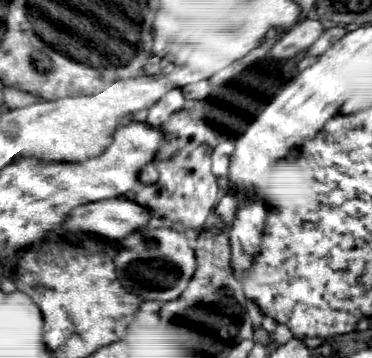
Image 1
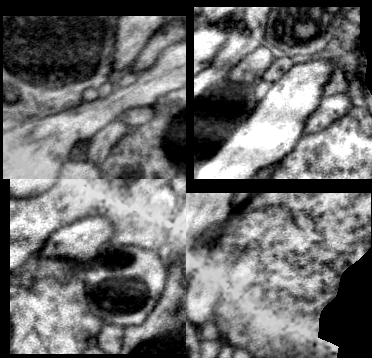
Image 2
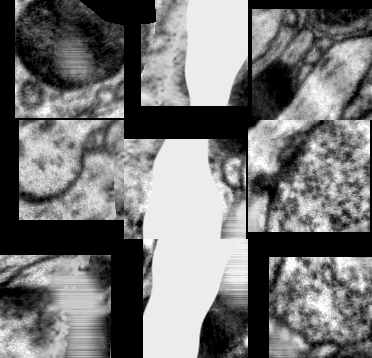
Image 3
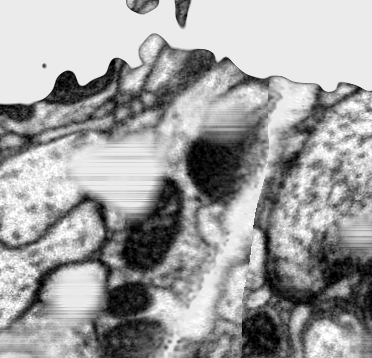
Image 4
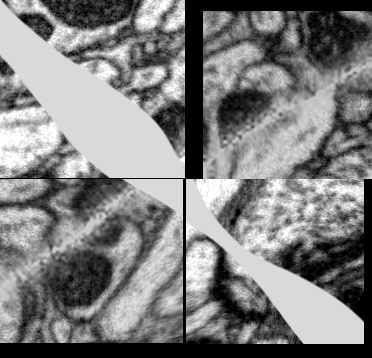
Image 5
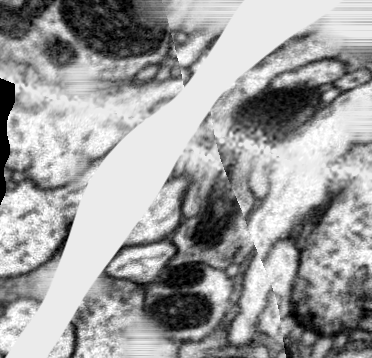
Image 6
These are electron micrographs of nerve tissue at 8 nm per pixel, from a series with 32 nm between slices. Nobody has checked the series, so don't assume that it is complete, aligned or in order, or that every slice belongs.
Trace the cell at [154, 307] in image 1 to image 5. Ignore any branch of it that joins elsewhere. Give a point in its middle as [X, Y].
[62, 330]

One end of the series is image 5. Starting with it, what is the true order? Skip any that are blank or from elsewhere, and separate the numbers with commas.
5, 4, 6, 2, 3, 1

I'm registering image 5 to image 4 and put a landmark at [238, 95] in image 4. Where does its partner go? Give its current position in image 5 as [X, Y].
[271, 70]

